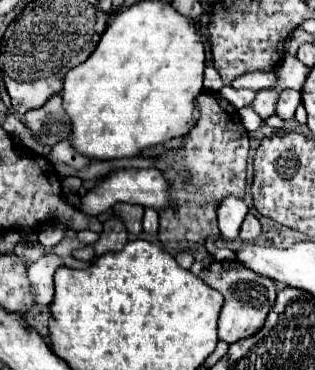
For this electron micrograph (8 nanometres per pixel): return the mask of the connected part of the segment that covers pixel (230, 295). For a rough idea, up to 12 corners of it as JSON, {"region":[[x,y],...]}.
{"region":[[214,261],[200,279],[224,295],[218,337],[236,343],[264,325],[272,279],[238,261]]}

